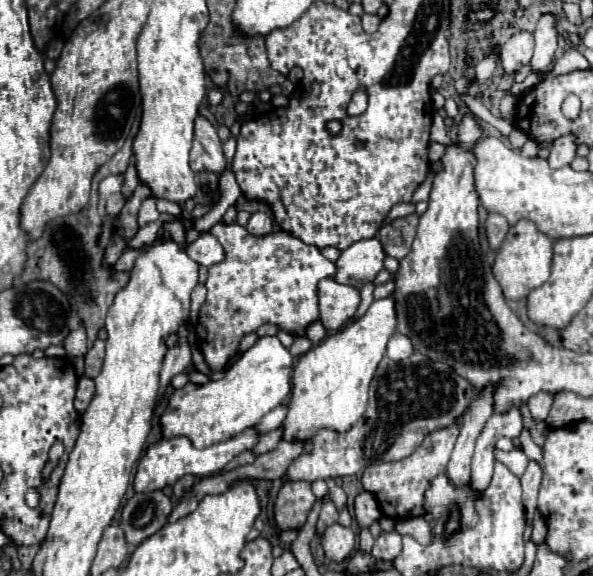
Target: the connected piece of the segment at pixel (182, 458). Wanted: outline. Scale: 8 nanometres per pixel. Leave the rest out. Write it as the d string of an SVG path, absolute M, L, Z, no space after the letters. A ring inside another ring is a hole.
M254 428L244 430L242 434L234 436L232 440L226 442L218 442L212 444L208 448L194 448L192 442L184 436L178 438L162 438L160 442L156 442L154 446L148 448L148 452L142 456L138 468L136 468L136 476L134 476L134 492L156 492L162 490L164 486L174 486L174 482L186 474L194 474L194 476L210 476L210 474L218 474L234 456L238 456L244 450L250 450L254 444L258 442L258 432Z

